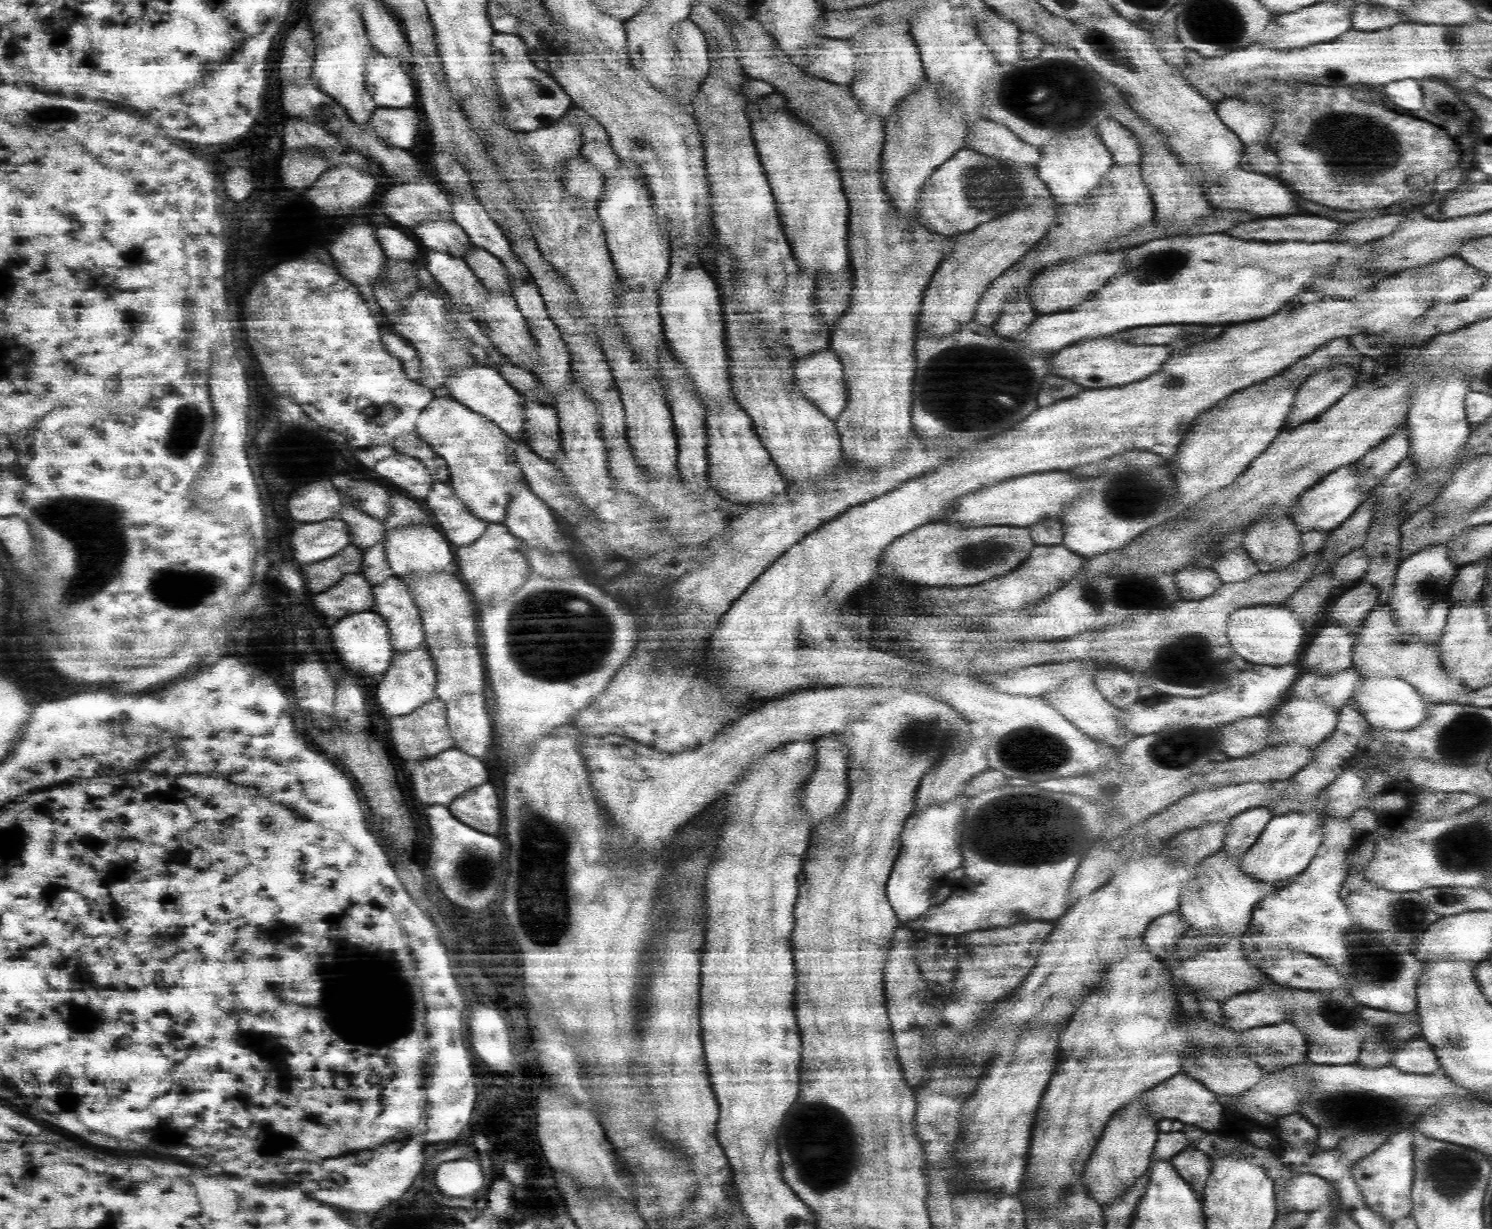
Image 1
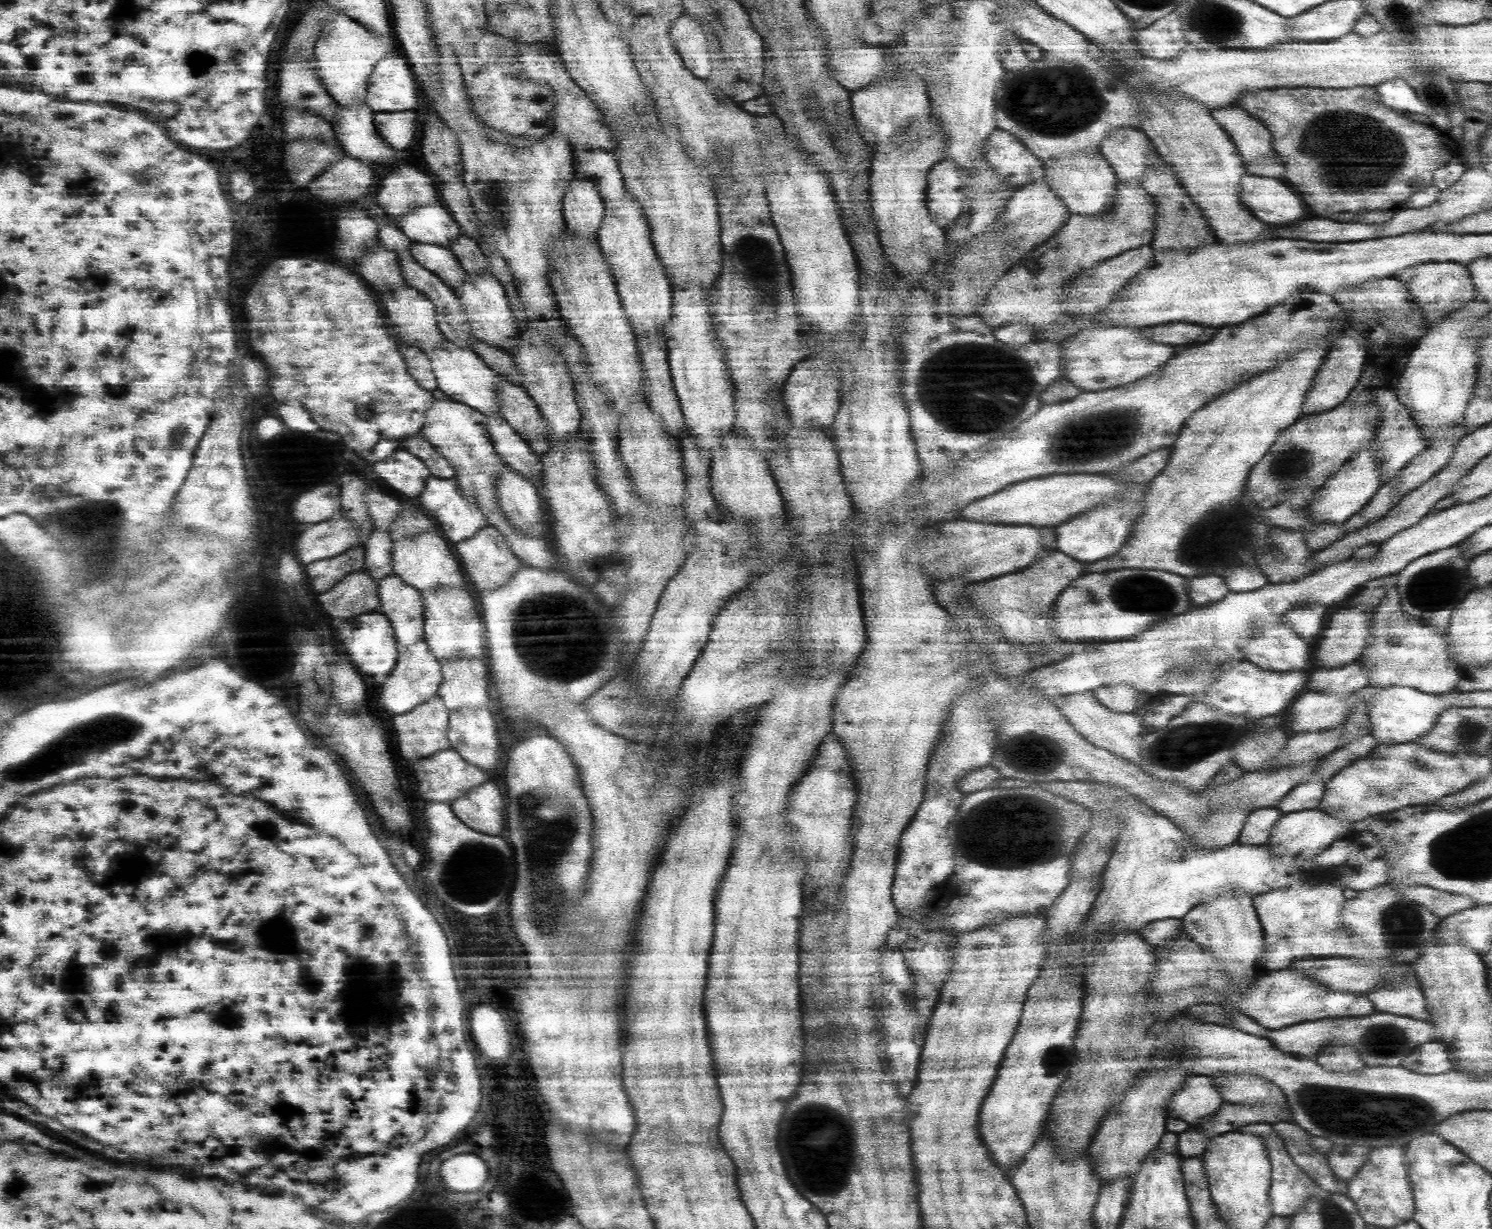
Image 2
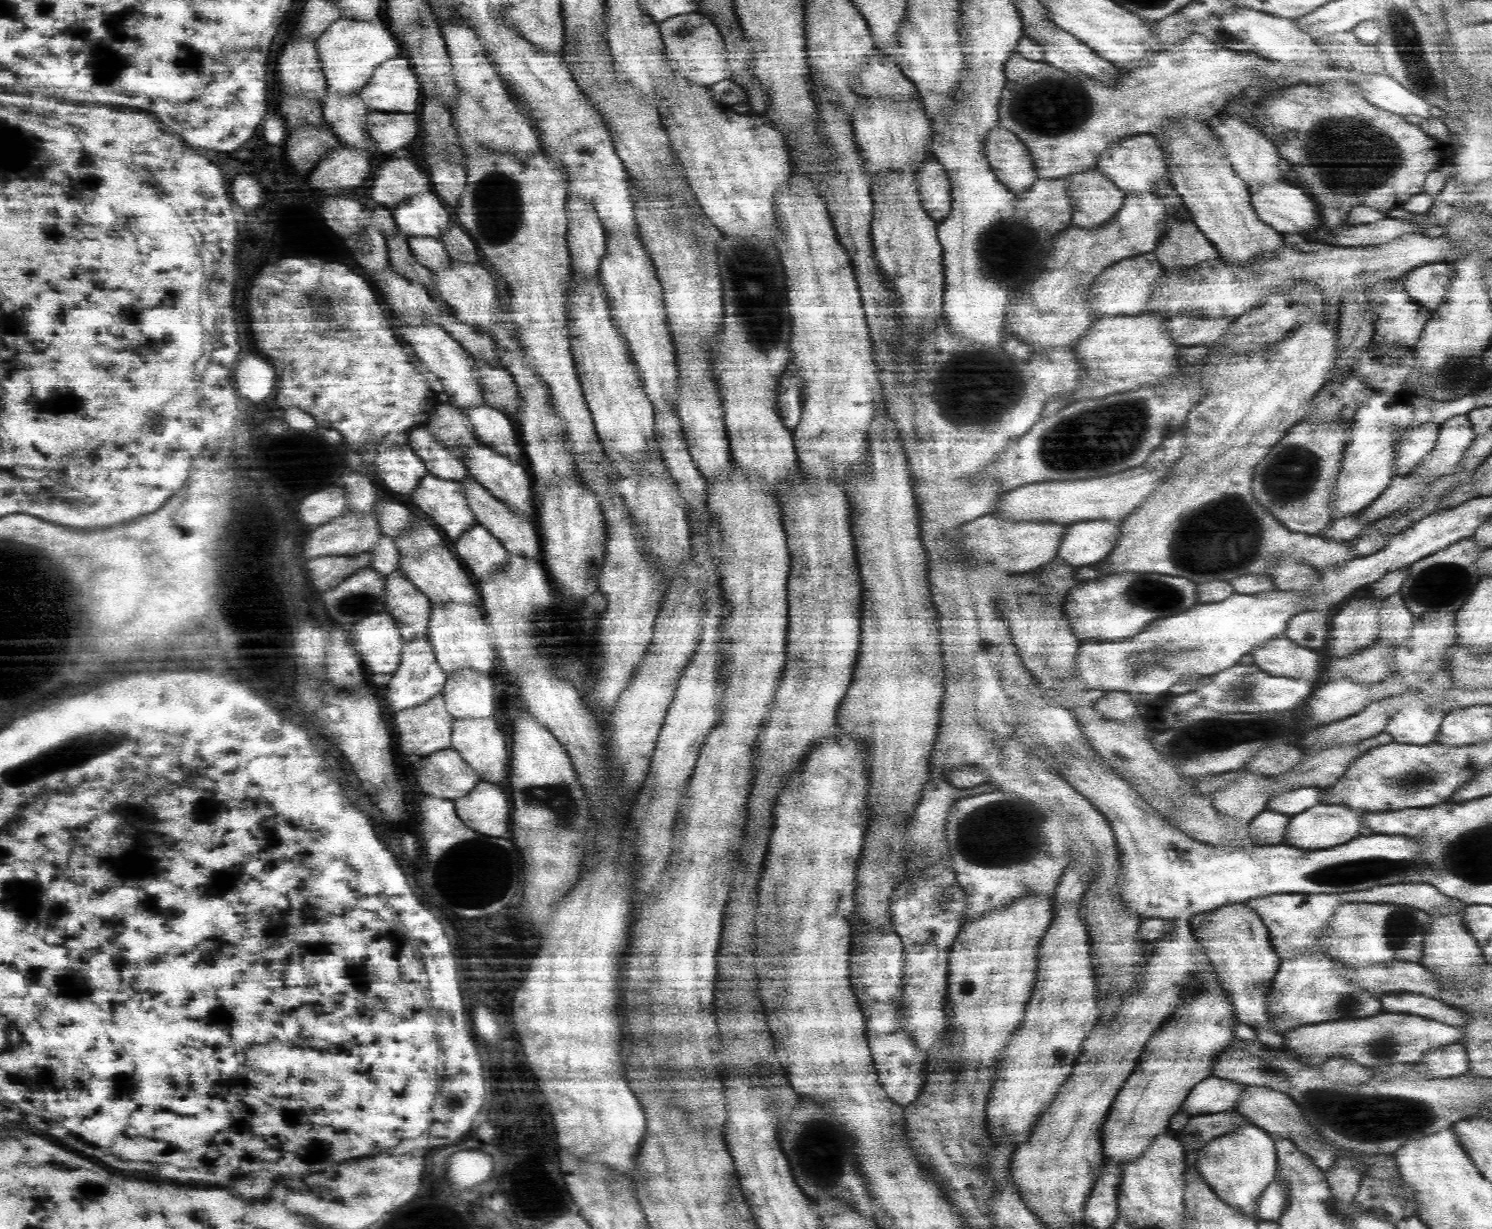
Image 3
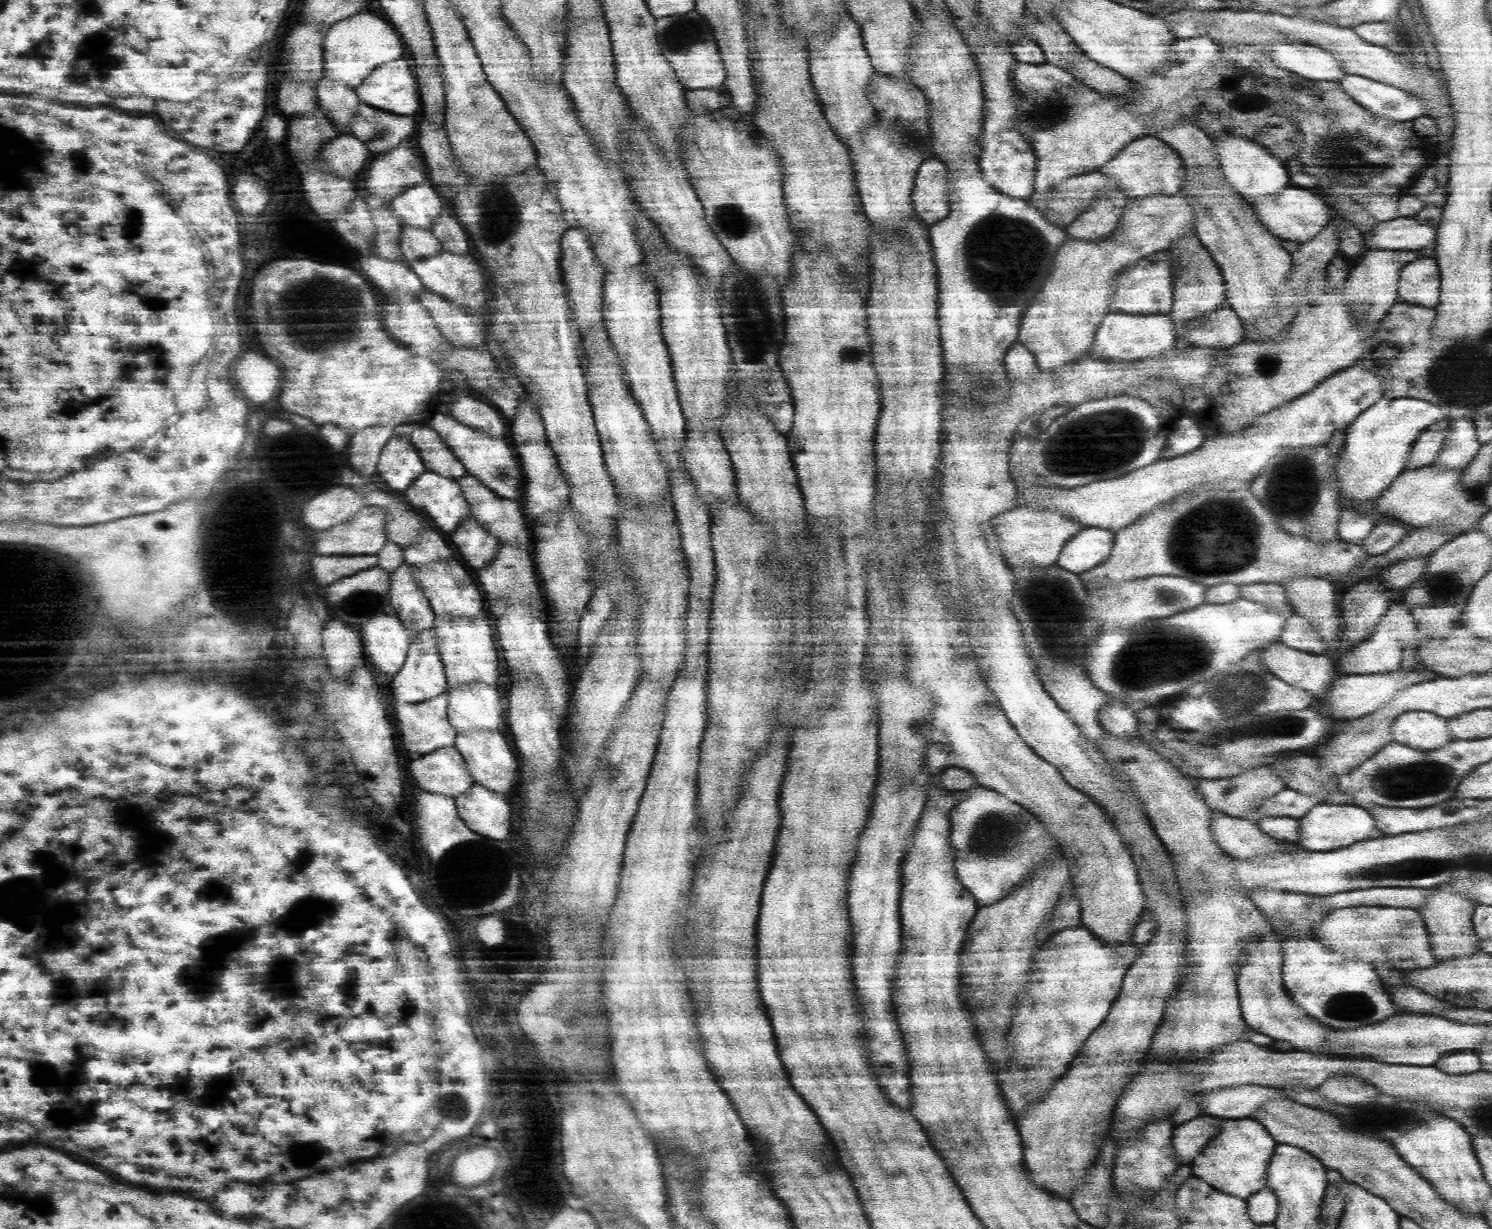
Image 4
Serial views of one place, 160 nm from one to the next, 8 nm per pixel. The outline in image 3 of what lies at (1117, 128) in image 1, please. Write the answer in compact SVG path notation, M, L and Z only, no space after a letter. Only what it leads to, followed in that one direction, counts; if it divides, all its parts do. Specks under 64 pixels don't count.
M1150 134L1118 138L1118 142L1114 142L1102 152L1102 156L1100 156L1095 168L1127 194L1134 192L1154 193L1156 184L1159 181L1169 182L1164 154L1158 146L1158 139Z

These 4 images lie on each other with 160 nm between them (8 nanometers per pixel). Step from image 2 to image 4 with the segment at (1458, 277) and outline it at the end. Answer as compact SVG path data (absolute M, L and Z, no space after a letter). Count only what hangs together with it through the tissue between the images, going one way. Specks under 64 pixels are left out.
M1424 258L1408 263L1400 272L1398 296L1402 302L1434 308L1438 304L1438 296L1442 296L1436 260Z

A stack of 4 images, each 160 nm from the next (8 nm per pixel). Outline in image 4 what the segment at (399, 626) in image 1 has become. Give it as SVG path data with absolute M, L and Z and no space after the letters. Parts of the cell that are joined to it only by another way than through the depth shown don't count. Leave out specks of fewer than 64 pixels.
M406 562L390 573L389 597L394 614L413 636L434 629L436 614Z

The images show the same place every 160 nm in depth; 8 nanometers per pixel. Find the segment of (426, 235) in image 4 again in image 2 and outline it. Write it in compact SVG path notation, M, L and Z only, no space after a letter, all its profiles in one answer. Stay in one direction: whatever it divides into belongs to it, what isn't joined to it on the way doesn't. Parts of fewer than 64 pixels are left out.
M413 242L409 251L416 262L439 276L453 290L468 281L468 273L449 247Z

